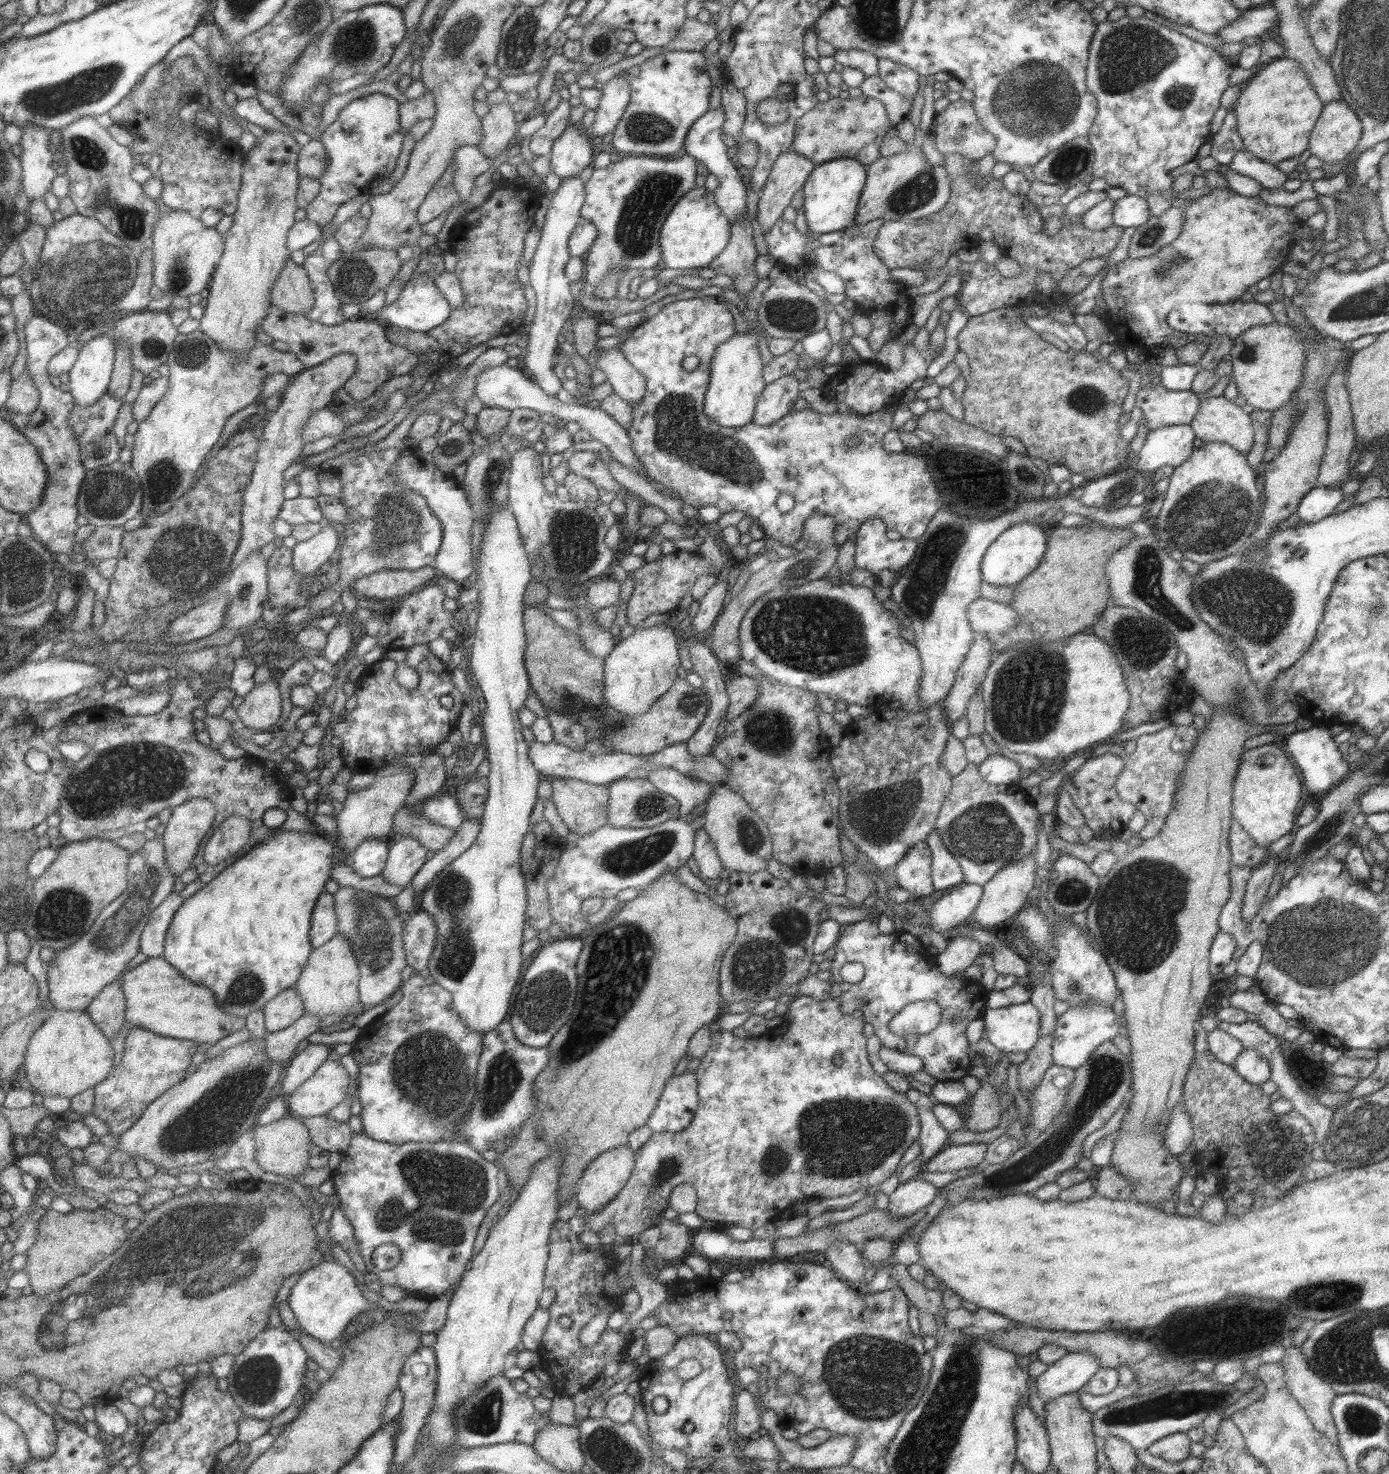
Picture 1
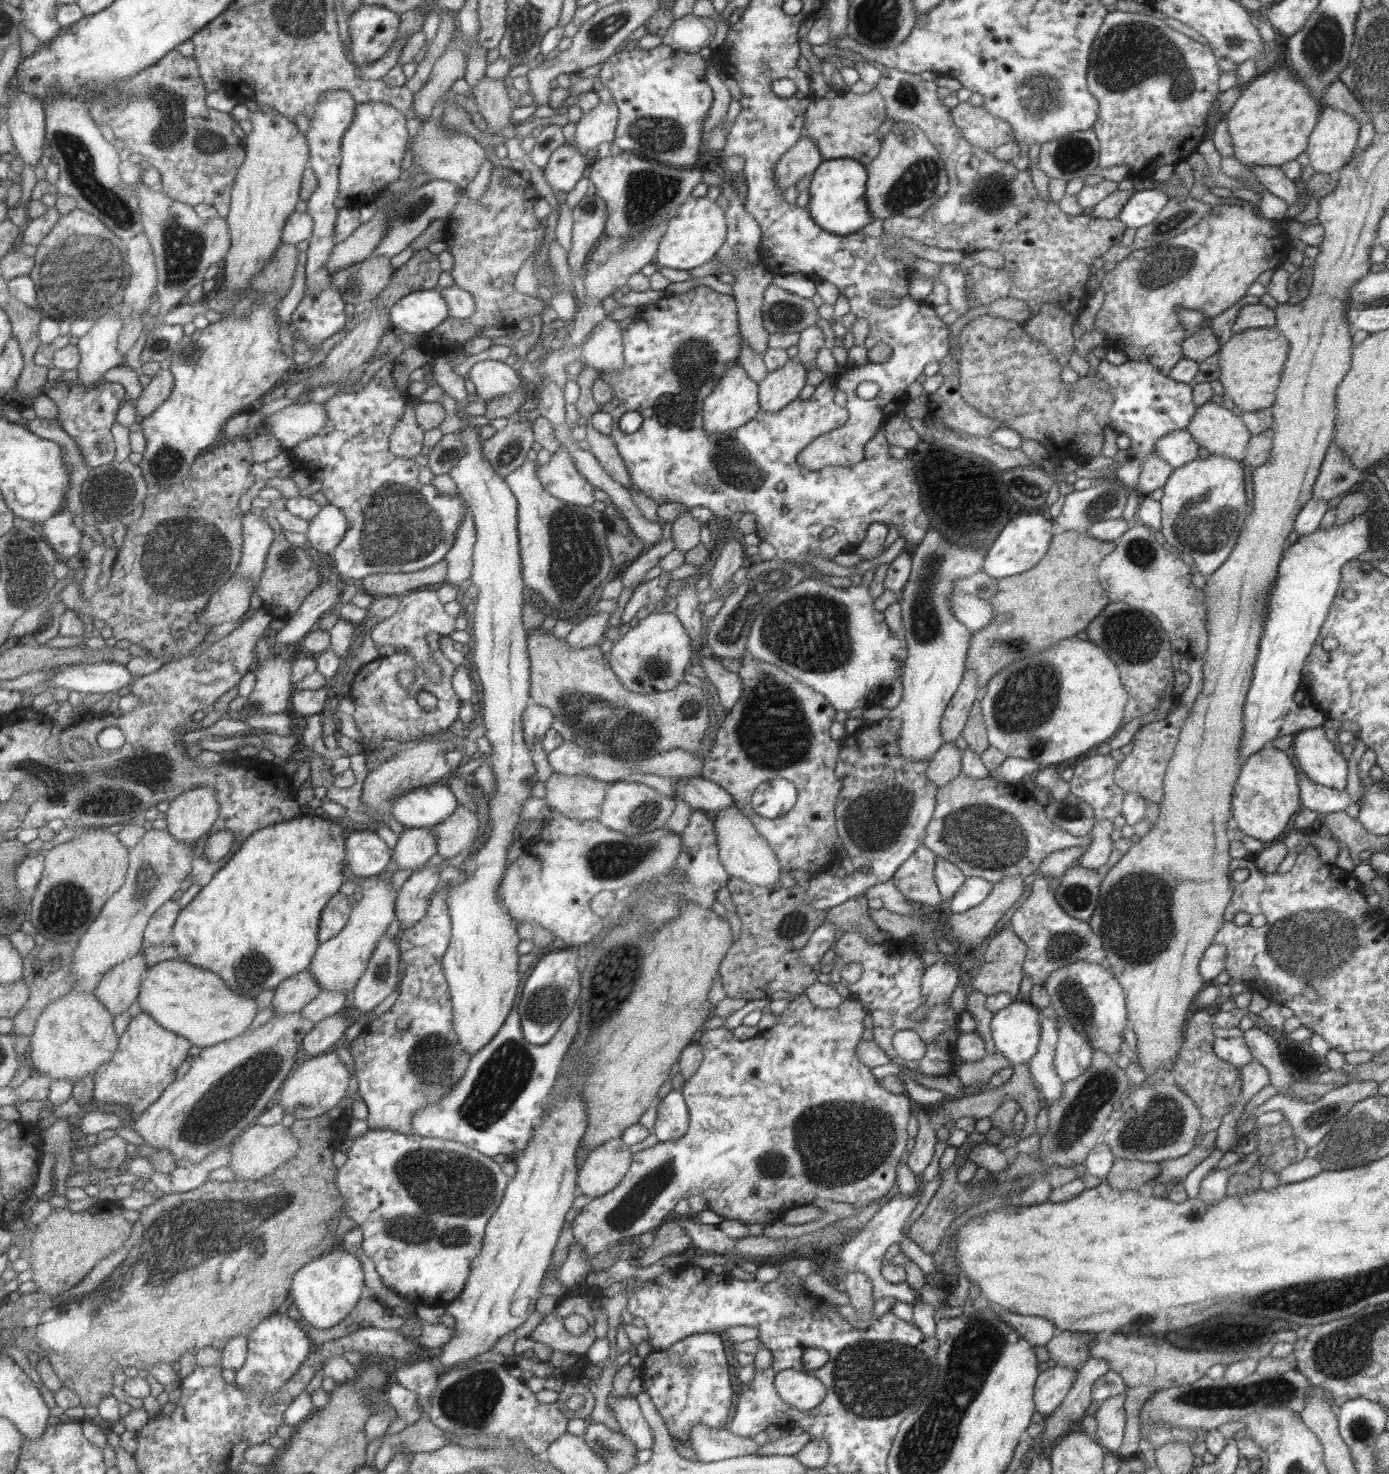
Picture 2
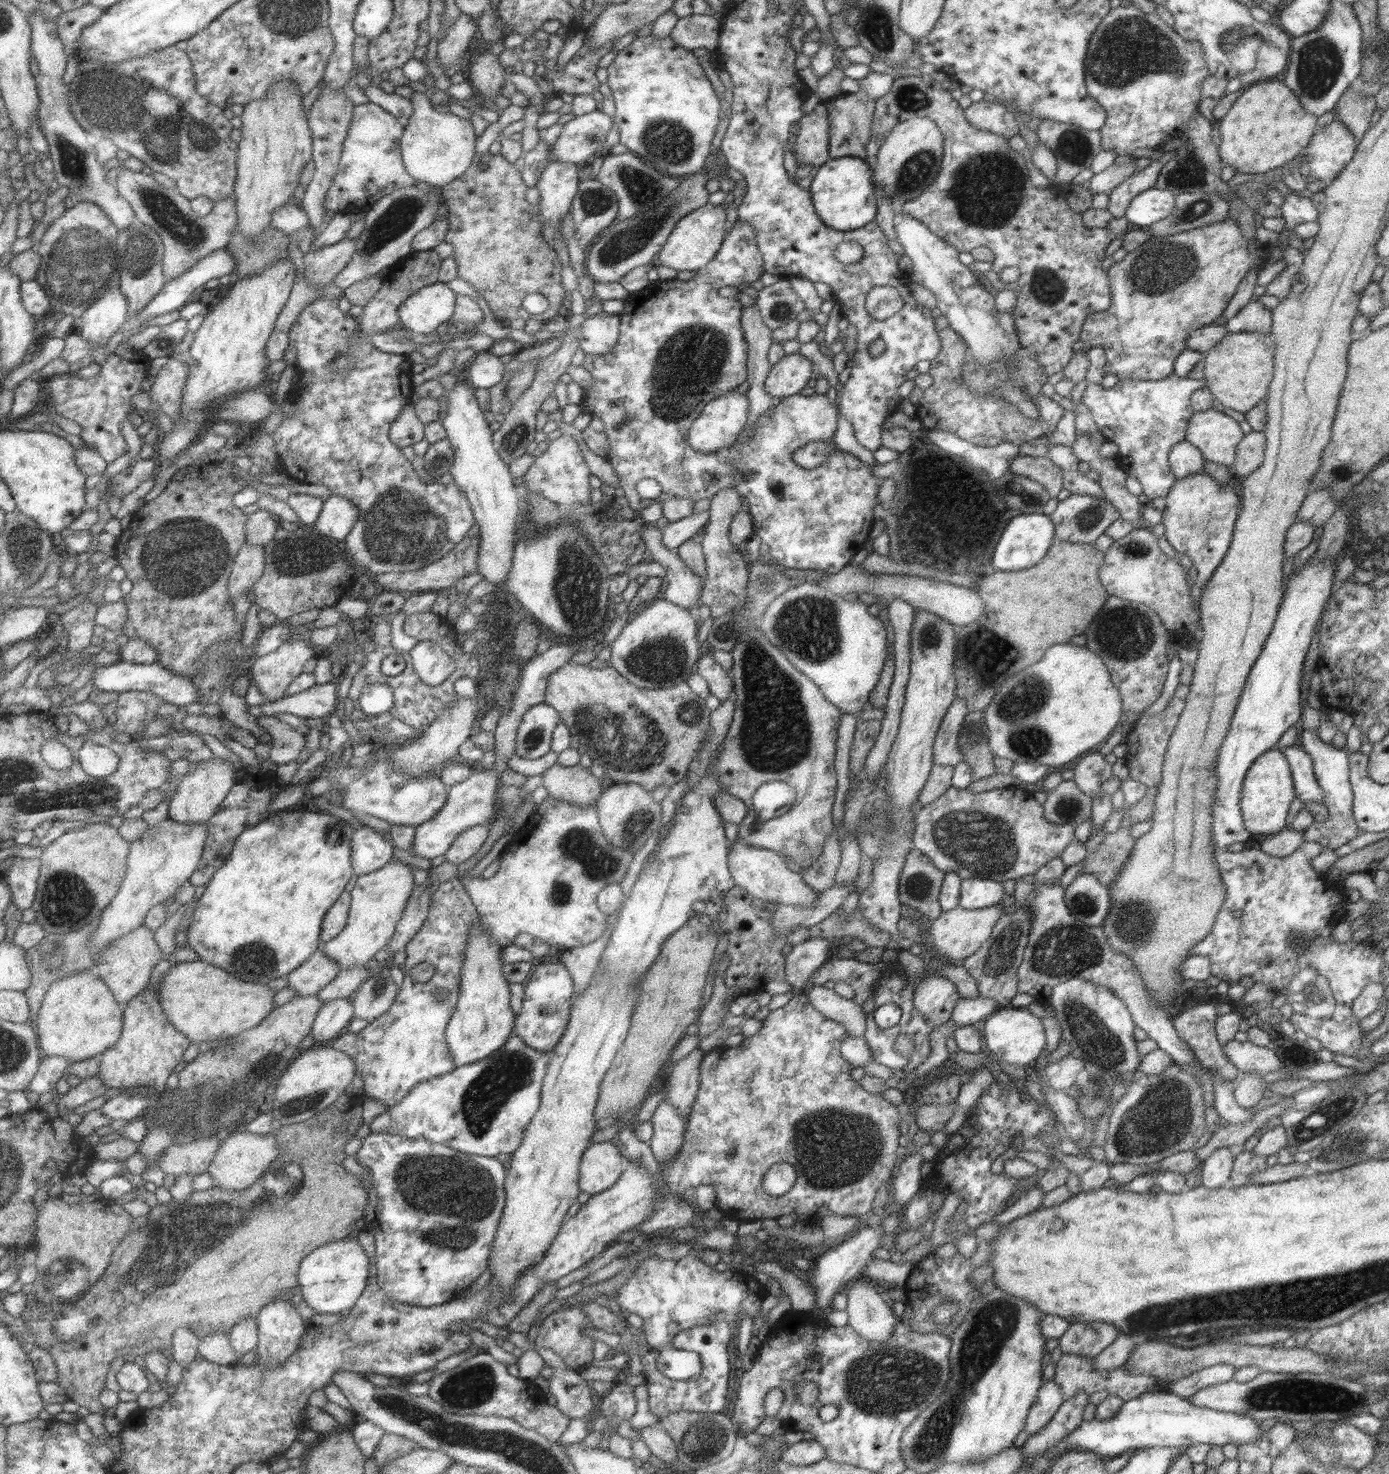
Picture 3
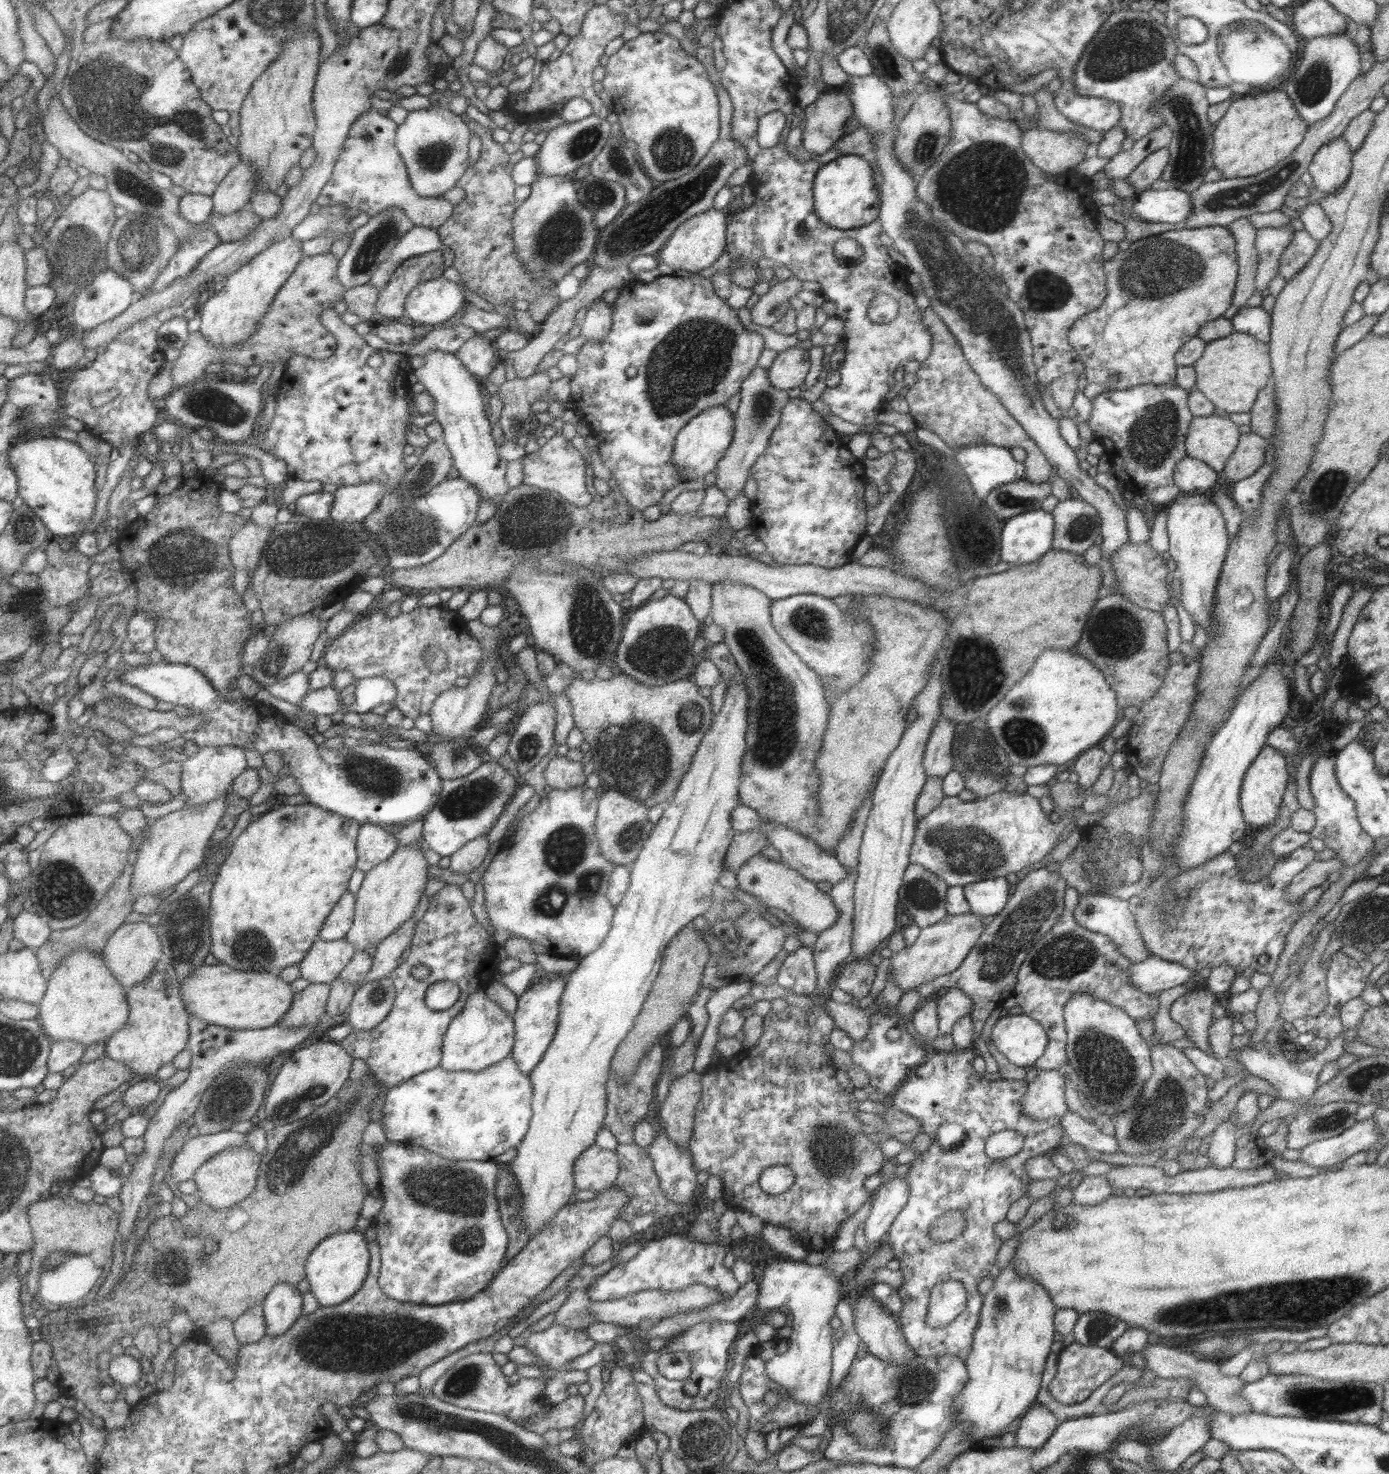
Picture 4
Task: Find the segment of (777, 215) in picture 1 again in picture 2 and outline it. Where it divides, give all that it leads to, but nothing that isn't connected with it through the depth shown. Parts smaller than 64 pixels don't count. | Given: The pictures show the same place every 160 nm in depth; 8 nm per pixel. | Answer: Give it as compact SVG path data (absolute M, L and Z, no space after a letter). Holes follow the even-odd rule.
M802 134L775 163L773 178L777 183L779 195L784 195L787 188L795 186L795 182L801 176L813 173L822 160L823 157L819 154L814 142Z

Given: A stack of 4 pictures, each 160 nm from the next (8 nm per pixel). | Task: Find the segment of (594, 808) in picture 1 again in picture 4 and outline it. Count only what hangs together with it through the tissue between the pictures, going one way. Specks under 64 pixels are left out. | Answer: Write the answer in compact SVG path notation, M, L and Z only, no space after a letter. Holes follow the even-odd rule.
M555 755L542 772L546 785L557 790L569 790L583 785L586 776L581 765L580 761Z

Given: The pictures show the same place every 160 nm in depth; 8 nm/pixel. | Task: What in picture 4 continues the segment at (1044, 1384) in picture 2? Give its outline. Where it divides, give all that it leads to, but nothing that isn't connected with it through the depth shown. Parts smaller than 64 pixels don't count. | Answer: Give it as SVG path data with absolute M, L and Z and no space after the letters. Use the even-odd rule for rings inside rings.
M1035 1400L1031 1408L1019 1419L1016 1431L1016 1445L1026 1449L1041 1446L1055 1431L1058 1421L1045 1406Z

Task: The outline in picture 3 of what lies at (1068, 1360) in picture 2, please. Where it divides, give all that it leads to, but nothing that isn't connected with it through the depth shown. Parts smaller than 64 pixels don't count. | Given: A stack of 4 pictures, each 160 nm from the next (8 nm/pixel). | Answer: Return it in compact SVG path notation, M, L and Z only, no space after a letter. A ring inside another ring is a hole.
M1105 1322L1071 1323L1059 1335L1059 1348L1063 1355L1093 1358L1111 1345L1119 1334L1117 1328Z

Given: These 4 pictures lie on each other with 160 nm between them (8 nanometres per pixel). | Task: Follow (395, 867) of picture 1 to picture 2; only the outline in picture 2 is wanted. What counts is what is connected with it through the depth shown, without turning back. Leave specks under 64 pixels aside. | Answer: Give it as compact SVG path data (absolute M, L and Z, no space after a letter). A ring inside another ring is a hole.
M435 827L407 828L400 834L393 850L393 861L397 864L398 870L418 871L431 860L433 854L438 853Z

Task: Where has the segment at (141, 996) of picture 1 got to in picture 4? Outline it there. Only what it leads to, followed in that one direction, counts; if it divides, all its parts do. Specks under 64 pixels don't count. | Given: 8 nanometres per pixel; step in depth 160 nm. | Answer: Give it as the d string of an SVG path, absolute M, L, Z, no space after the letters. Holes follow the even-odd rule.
M223 963L203 964L196 968L182 980L181 992L190 1016L235 1030L255 1030L277 1025L290 1012L297 996L292 984L280 975L235 970Z

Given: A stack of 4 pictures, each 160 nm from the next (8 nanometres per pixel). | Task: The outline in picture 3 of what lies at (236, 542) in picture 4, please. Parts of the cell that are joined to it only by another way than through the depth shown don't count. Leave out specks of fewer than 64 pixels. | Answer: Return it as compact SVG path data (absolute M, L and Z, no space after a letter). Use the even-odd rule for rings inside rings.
M245 544L234 562L234 569L228 584L231 602L240 594L247 594L264 575L266 569L266 548L261 545Z

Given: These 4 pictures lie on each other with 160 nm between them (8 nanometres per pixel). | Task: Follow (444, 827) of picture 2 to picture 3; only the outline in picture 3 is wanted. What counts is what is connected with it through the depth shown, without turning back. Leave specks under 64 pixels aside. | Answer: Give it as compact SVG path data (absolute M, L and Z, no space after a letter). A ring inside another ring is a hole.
M489 824L477 825L462 832L446 852L446 861L458 866L467 862L473 855L481 855L482 846L486 843L489 835Z

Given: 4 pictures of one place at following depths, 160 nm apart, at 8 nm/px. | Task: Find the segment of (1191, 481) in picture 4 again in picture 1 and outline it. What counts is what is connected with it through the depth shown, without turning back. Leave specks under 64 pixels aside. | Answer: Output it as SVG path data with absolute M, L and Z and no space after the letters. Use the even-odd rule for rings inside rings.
M1188 425L1159 426L1149 430L1137 453L1136 468L1151 473L1160 467L1179 467L1193 452L1195 435Z

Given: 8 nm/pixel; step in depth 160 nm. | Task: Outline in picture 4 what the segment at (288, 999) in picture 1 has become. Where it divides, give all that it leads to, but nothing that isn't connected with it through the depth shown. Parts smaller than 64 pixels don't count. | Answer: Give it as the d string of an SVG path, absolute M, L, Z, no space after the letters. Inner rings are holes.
M319 938L306 959L300 963L301 977L313 984L332 984L339 979L342 970L353 960L357 951L359 949L347 938L334 942Z

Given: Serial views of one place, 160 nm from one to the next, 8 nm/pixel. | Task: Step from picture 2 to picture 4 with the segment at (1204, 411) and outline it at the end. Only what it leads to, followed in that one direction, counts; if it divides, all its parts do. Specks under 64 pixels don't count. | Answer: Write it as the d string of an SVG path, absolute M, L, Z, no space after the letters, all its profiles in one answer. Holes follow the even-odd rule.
M1221 416L1193 417L1185 435L1186 456L1201 460L1221 474L1227 458L1237 447L1239 430L1228 418Z

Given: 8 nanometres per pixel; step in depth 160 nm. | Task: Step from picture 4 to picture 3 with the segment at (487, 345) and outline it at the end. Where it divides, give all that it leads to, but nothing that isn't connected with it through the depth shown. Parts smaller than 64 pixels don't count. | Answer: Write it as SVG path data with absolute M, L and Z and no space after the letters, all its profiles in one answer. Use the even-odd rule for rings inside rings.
M490 350L478 352L468 363L465 378L477 389L499 385L505 370L499 356Z

